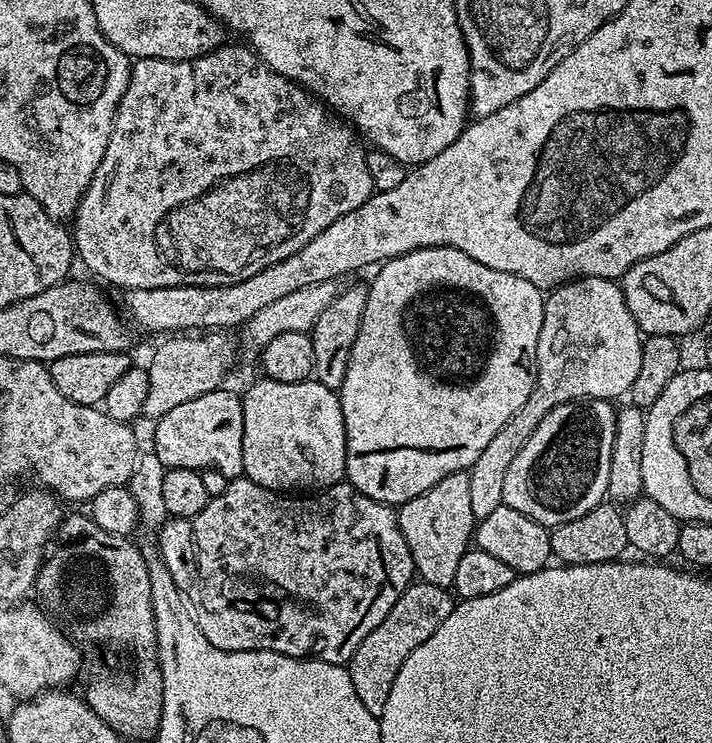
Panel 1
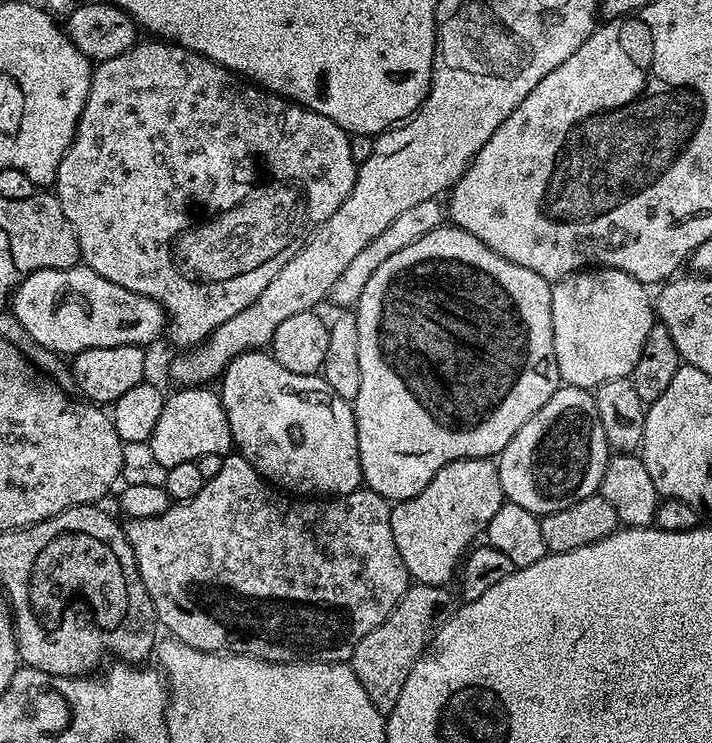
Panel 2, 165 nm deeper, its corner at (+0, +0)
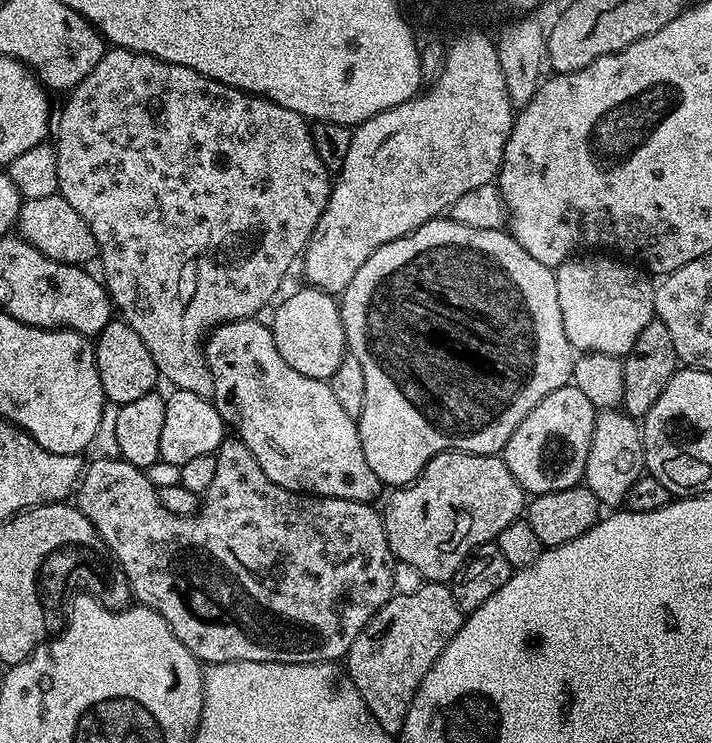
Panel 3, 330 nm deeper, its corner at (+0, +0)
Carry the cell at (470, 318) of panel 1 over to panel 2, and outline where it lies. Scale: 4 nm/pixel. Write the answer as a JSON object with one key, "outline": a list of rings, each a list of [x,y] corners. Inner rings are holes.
{"outline":[[[441,226],[435,228],[426,238],[418,238],[418,242],[410,242],[398,254],[386,258],[378,270],[374,270],[370,282],[366,282],[366,290],[362,290],[362,298],[354,305],[354,315],[358,322],[358,367],[362,378],[358,382],[358,398],[354,402],[356,413],[356,433],[358,434],[358,454],[364,475],[363,483],[372,492],[377,492],[389,502],[399,502],[414,498],[446,466],[455,460],[470,458],[496,458],[504,447],[526,426],[526,422],[562,386],[558,358],[554,358],[554,326],[552,325],[552,284],[542,274],[534,274],[534,270],[526,270],[526,266],[518,266],[502,254],[490,250],[474,234],[465,228]]]}

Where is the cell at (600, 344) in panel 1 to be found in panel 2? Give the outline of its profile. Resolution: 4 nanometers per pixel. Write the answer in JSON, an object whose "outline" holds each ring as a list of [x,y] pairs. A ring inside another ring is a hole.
{"outline":[[[595,266],[572,272],[552,284],[554,358],[558,358],[560,378],[565,385],[595,390],[602,382],[631,377],[634,366],[638,366],[638,354],[646,346],[646,334],[650,334],[654,323],[654,300],[648,292],[638,278],[622,270]]]}

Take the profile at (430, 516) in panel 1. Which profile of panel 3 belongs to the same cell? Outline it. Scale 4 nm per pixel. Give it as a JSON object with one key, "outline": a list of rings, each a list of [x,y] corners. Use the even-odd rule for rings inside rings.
{"outline":[[[443,452],[430,458],[415,480],[389,492],[392,493],[388,496],[388,505],[382,508],[382,515],[392,555],[401,565],[409,564],[418,575],[424,576],[420,578],[428,582],[451,581],[452,575],[477,546],[495,541],[506,526],[521,519],[526,508],[524,489],[514,474],[510,474],[506,462],[496,454],[483,456],[473,452]]]}

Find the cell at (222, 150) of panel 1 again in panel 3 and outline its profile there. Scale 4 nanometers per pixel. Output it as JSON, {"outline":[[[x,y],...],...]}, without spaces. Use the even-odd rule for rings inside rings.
{"outline":[[[115,46],[105,51],[98,66],[94,66],[94,70],[90,70],[90,74],[86,74],[86,78],[82,78],[82,82],[67,93],[66,99],[68,101],[64,109],[58,112],[54,124],[58,195],[66,198],[66,202],[70,202],[70,206],[82,214],[86,226],[94,230],[94,238],[100,247],[98,265],[104,271],[102,283],[112,298],[115,311],[125,324],[132,327],[134,334],[146,342],[146,350],[150,350],[154,358],[157,373],[163,379],[165,376],[173,384],[173,389],[211,397],[214,382],[208,360],[204,357],[208,333],[220,324],[255,317],[260,314],[256,312],[277,299],[276,291],[283,286],[284,275],[303,253],[328,201],[330,173],[322,158],[318,158],[318,150],[314,150],[309,121],[294,110],[286,110],[272,100],[265,100],[263,96],[254,96],[241,88],[231,88],[214,78],[206,78],[198,74],[198,70],[190,70],[190,66],[178,66],[147,56],[144,52],[131,52]]]}

